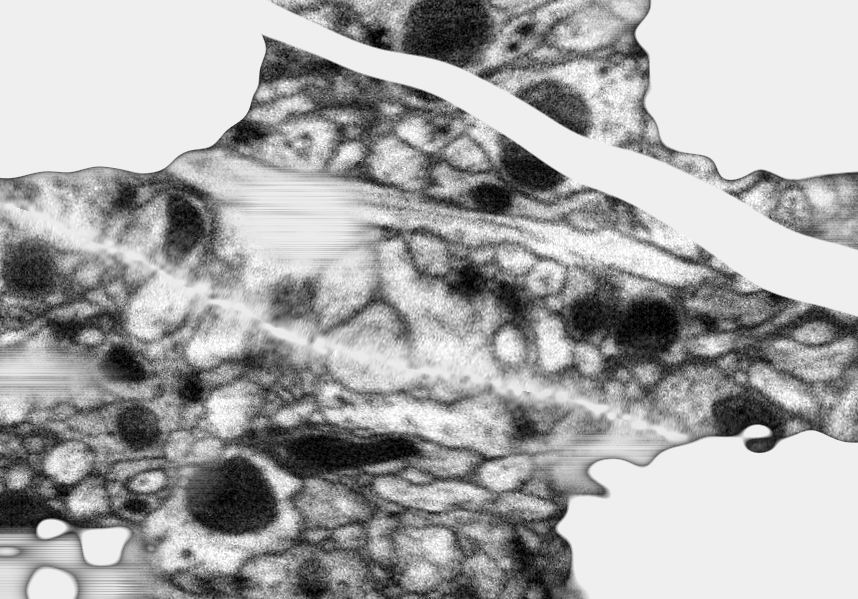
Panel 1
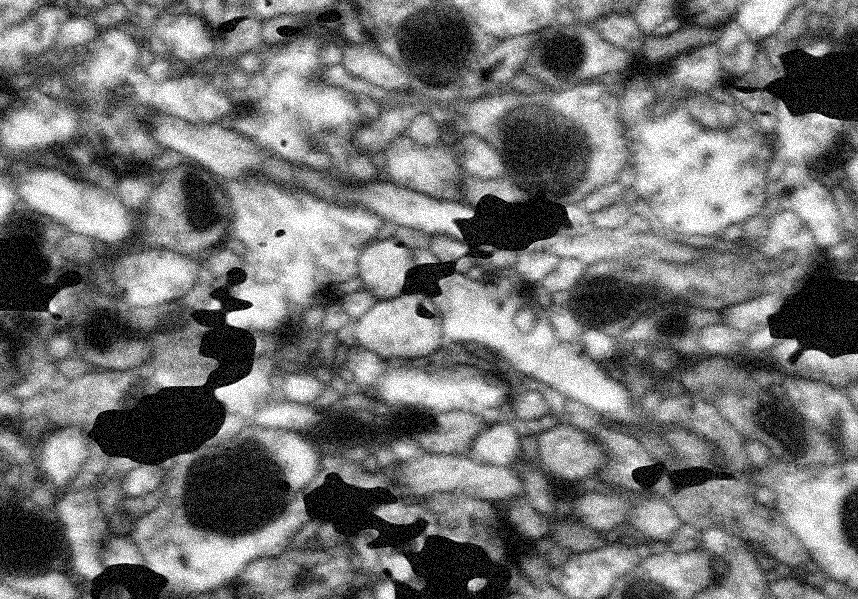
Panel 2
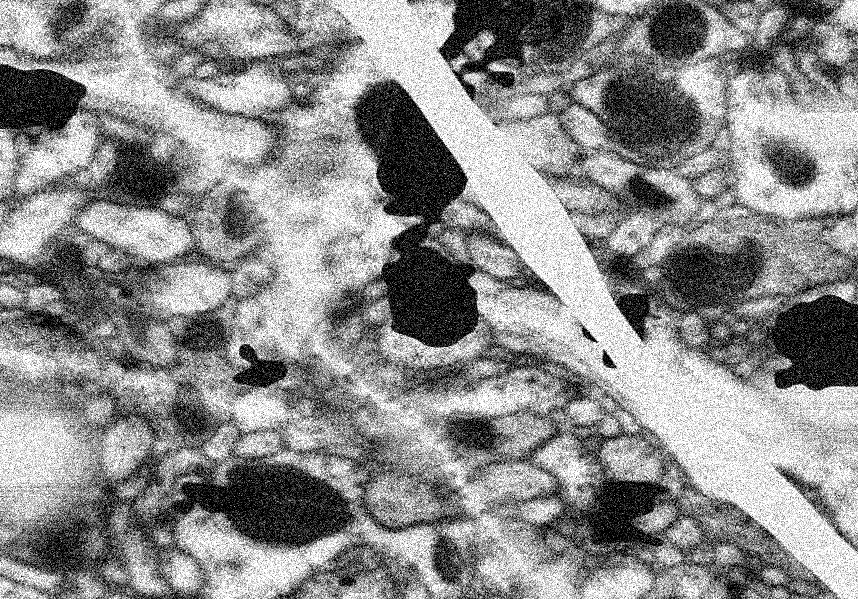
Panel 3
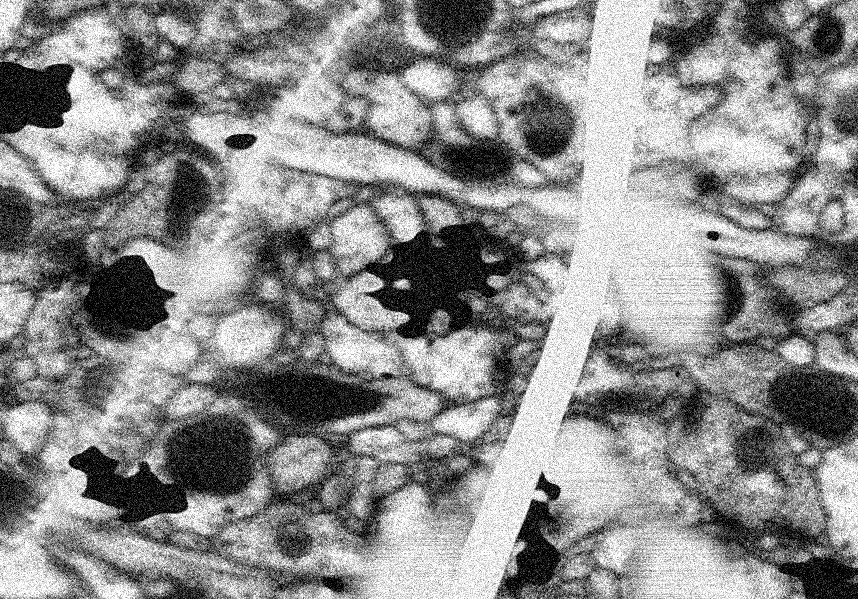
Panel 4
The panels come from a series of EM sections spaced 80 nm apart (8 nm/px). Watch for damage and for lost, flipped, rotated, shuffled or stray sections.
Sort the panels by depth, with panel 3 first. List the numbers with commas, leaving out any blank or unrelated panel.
3, 2, 1, 4

